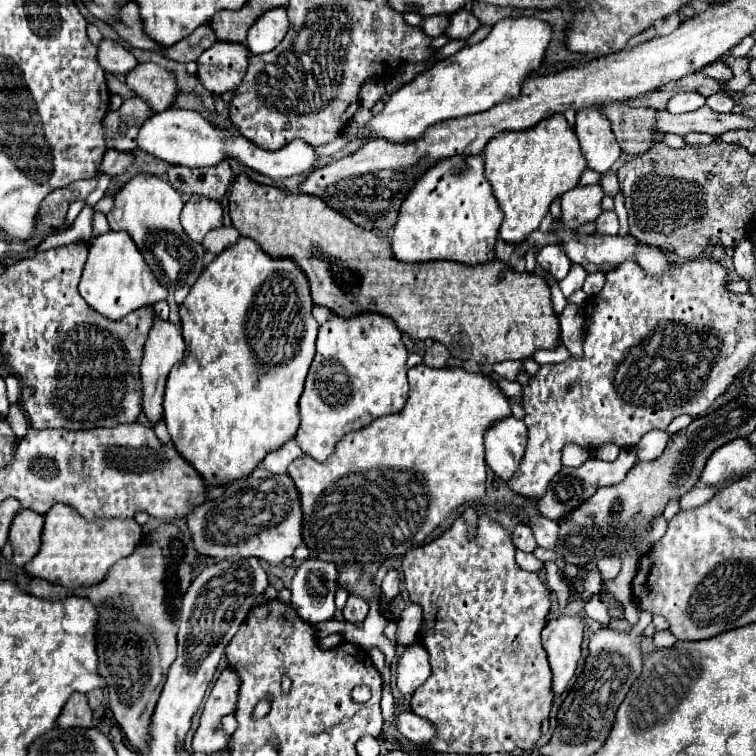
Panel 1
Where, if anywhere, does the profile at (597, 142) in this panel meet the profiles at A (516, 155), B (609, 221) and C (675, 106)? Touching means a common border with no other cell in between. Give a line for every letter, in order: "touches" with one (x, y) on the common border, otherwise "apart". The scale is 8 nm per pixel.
A: touches (581, 147)
B: apart
C: apart

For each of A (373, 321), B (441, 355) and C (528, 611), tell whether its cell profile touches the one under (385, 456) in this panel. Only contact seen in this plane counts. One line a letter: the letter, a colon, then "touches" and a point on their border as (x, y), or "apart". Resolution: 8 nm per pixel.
A: touches (366, 425)
B: touches (433, 367)
C: touches (417, 546)

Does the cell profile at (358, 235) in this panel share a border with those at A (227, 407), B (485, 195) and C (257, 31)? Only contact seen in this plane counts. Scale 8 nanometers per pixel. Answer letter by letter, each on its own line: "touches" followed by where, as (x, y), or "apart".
A: touches (284, 256)
B: touches (434, 259)
C: apart

